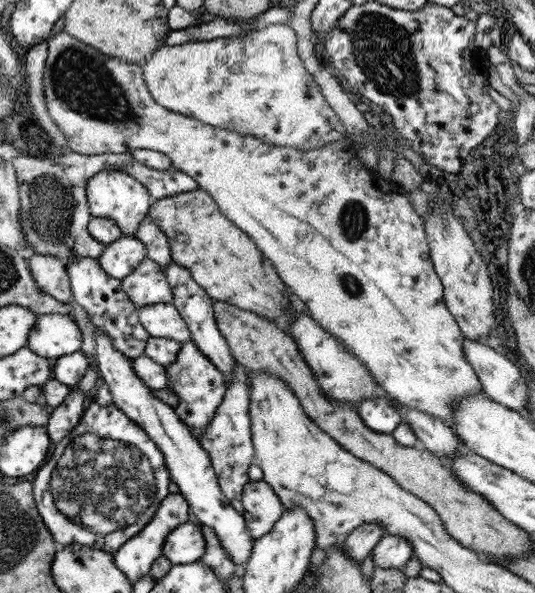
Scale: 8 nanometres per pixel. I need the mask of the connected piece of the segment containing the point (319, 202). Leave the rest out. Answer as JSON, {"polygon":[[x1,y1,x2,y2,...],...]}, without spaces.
{"polygon":[[65,31,47,39,47,58,41,80,43,80,41,86,43,86,43,94,45,94,47,112,64,135,66,148,69,151,86,156,125,154,139,149,164,153,175,169,181,170,195,179,199,185,198,189,205,190,213,198,220,212,249,235,257,248,273,264,281,281,290,288,298,302,307,306,311,316,321,324,321,328,325,328,333,338,337,338,345,346,345,350,349,350,355,358,365,364,367,372,385,390,386,395,395,398,407,409,423,412,451,425,454,417,453,402,457,398,477,394,479,390,483,394,481,381,479,381,477,373,473,371,473,365,469,364,463,353,465,336,445,304,443,284,434,270,429,241,427,233,425,233,425,214,417,213,414,210,409,196,410,192,405,191,393,181,381,180,377,174,367,169,360,157,357,156,352,146,353,142,346,135,336,142,329,142,324,146,302,152,297,147,273,146,253,136,244,136,239,132,230,132,229,129,214,128,209,124,203,124,200,120,173,112,157,104,145,84,142,65,103,54,99,50,83,44,81,40,69,36]]}

